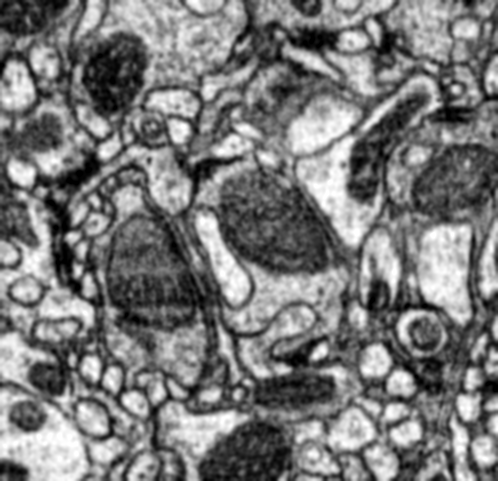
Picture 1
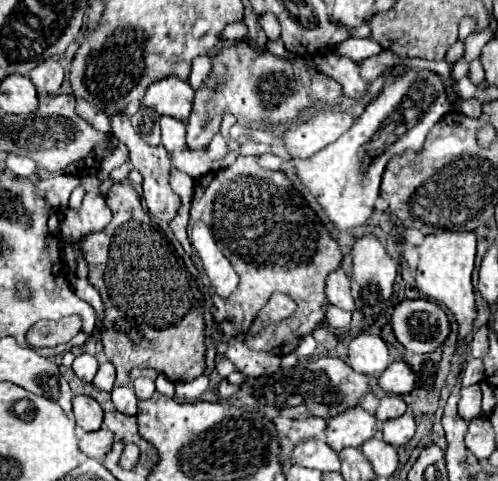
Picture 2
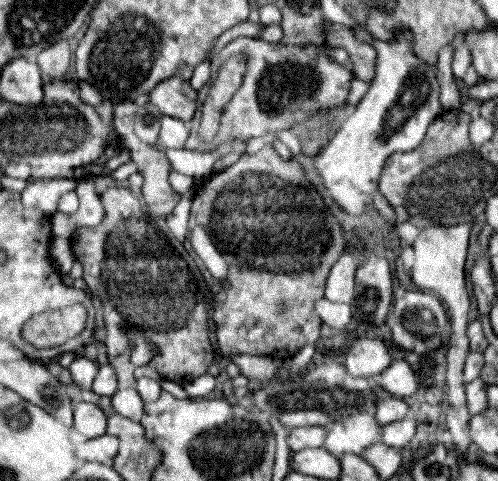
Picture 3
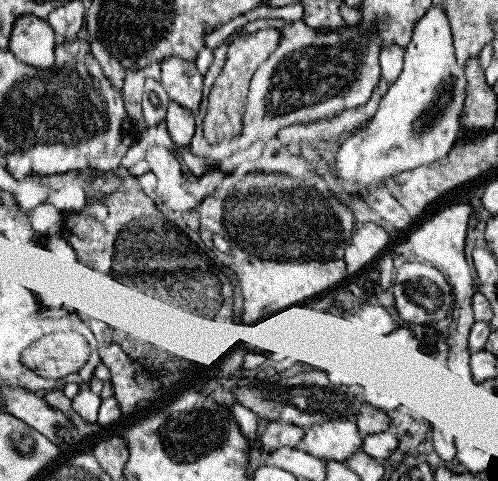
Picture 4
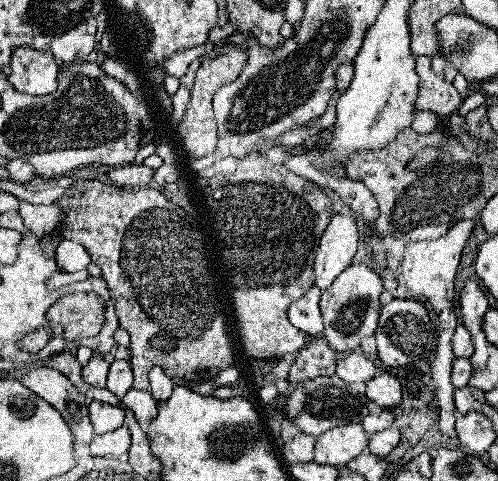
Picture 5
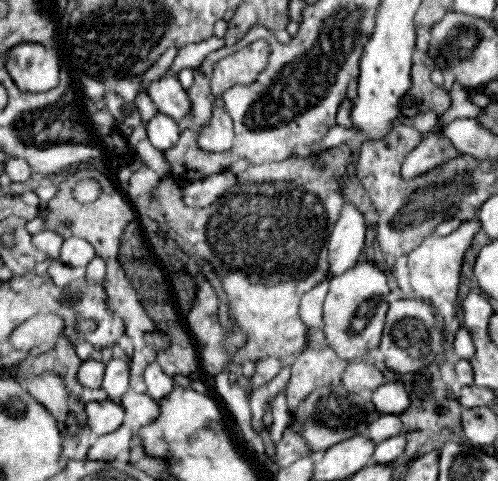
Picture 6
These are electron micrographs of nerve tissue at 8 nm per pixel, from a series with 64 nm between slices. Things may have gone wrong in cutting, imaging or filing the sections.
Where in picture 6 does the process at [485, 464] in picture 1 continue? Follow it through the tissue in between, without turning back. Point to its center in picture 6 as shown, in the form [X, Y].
[481, 427]

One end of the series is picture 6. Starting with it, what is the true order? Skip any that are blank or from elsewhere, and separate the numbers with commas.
6, 5, 4, 3, 2, 1

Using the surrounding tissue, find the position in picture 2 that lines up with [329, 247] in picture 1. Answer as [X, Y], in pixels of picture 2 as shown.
[315, 239]

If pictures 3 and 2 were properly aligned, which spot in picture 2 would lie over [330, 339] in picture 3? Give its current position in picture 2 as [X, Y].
[330, 336]

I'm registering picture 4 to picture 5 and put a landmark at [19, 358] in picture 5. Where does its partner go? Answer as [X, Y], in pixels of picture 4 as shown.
[8, 391]

